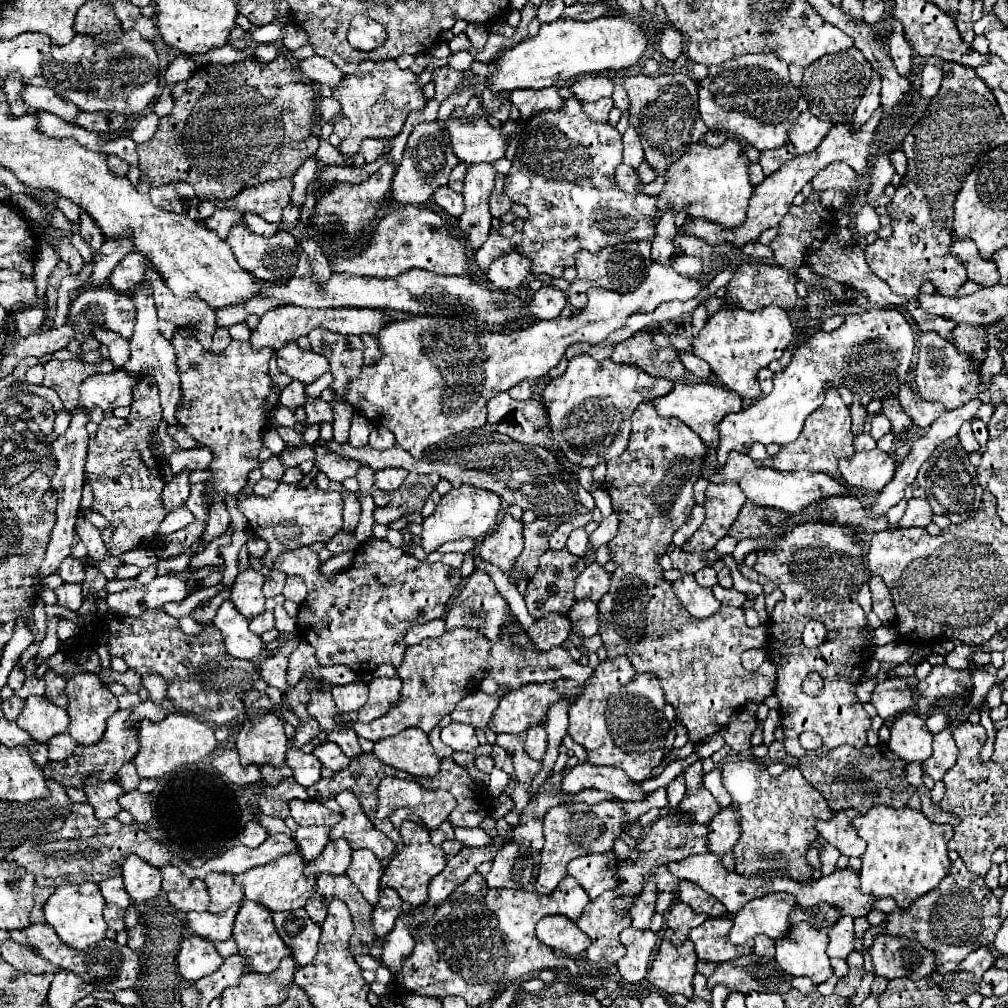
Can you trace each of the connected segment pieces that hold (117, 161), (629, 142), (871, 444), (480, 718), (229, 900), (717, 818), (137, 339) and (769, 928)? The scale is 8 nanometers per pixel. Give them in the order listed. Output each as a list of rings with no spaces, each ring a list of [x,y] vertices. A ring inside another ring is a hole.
[[[109,154],[107,156],[107,162],[109,162],[109,168],[115,172],[115,174],[127,174],[127,170],[129,170],[129,164],[125,162],[125,160],[121,160],[119,156],[113,156],[113,154]]]
[[[629,126],[627,132],[623,134],[623,164],[639,168],[643,162],[645,162],[645,156],[639,142],[639,134],[635,132],[633,126]]]
[[[861,432],[861,434],[855,436],[853,446],[855,446],[857,452],[863,452],[863,450],[873,450],[873,448],[877,448],[877,442],[873,440],[871,434],[863,434],[863,432]]]
[[[481,690],[473,692],[467,698],[463,698],[449,716],[453,722],[463,722],[463,724],[469,724],[473,728],[485,728],[493,710],[497,708],[499,698],[505,692],[507,690],[497,690],[497,694],[493,694],[493,696],[487,696]]]
[[[211,872],[205,878],[205,884],[209,888],[211,894],[211,904],[209,904],[209,912],[213,914],[221,914],[225,912],[233,902],[241,902],[243,900],[243,890],[241,886],[237,886],[233,882],[231,874],[221,874],[221,872]]]
[[[735,806],[721,808],[709,822],[709,852],[723,854],[737,844],[741,814]]]
[[[141,280],[141,286],[135,286],[131,290],[131,300],[137,308],[137,324],[135,324],[135,332],[131,336],[131,358],[129,362],[125,362],[123,370],[129,374],[151,374],[157,380],[157,386],[161,390],[161,408],[163,408],[163,420],[171,426],[175,424],[175,410],[177,404],[181,400],[180,376],[177,372],[177,364],[175,364],[175,350],[171,346],[169,340],[165,340],[157,328],[157,310],[153,306],[153,294],[149,294],[149,282]]]
[[[785,892],[767,894],[747,902],[737,914],[733,914],[733,928],[729,932],[731,942],[741,946],[759,934],[773,940],[783,938],[789,930],[787,916],[795,904],[795,898]]]

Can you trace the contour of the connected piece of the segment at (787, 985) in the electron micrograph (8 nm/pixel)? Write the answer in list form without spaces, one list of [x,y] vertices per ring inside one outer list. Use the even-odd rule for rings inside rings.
[[[747,954],[729,962],[721,962],[715,974],[707,980],[709,988],[725,984],[731,992],[775,992],[785,996],[793,986],[793,976],[785,974],[773,958]]]

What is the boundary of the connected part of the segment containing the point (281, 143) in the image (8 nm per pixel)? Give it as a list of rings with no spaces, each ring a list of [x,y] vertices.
[[[279,54],[269,64],[247,58],[245,62],[231,66],[199,66],[189,80],[173,86],[173,100],[173,112],[161,118],[155,136],[137,146],[139,168],[143,174],[147,174],[151,186],[185,180],[193,184],[199,200],[203,202],[227,200],[239,194],[243,188],[257,186],[265,180],[291,178],[305,158],[317,152],[319,138],[311,132],[317,114],[317,92],[313,82],[301,80],[297,62],[287,54]]]

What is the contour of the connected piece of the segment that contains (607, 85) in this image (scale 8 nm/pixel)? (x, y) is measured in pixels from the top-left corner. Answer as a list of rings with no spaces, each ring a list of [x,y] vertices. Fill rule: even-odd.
[[[589,74],[585,78],[579,78],[573,82],[571,90],[581,102],[595,102],[599,98],[611,96],[613,94],[613,80],[607,78],[605,74]]]

